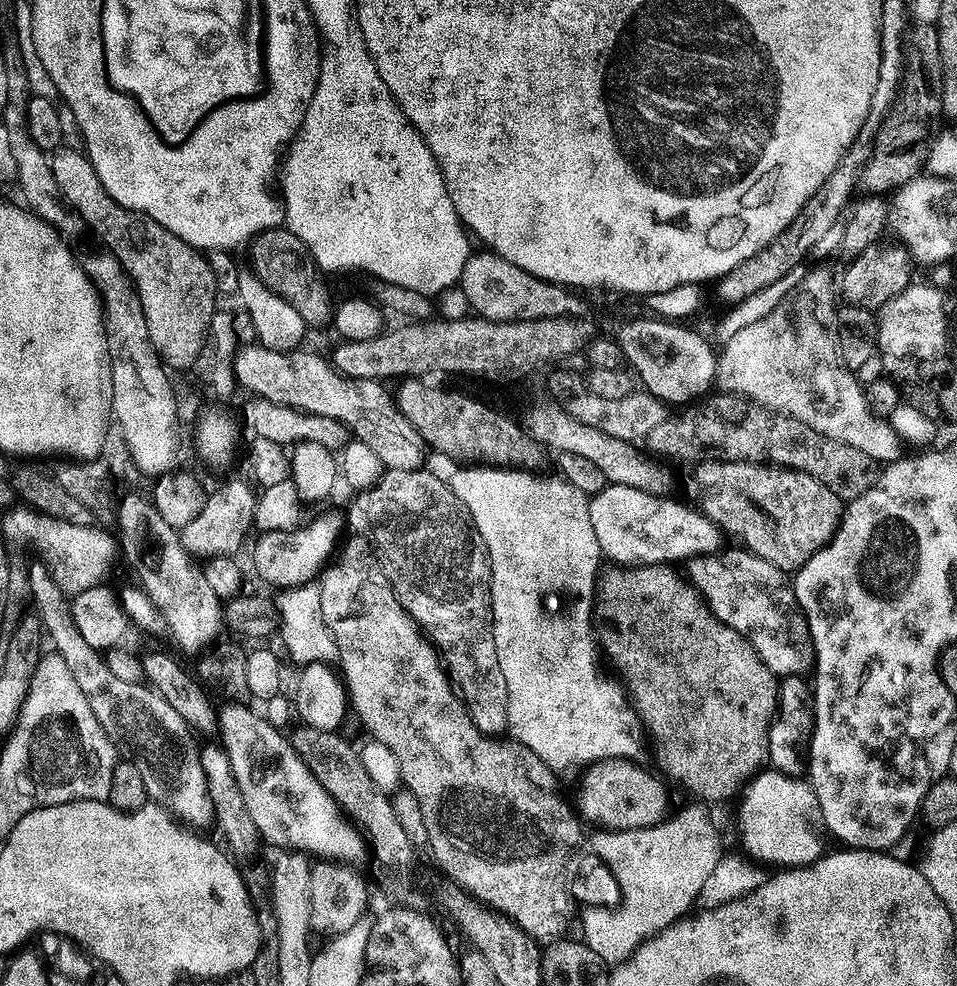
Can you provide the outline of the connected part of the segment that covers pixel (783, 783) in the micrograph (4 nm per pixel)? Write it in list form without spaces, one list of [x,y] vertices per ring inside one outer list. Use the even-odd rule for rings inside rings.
[[[761,770],[748,781],[746,787],[743,789],[742,795],[739,797],[740,803],[740,832],[744,835],[744,849],[754,860],[758,862],[765,862],[769,865],[780,864],[776,866],[799,866],[801,864],[813,864],[816,859],[822,855],[822,848],[820,848],[820,840],[816,836],[825,835],[826,829],[824,826],[824,819],[822,818],[822,806],[818,806],[818,798],[814,794],[811,783],[807,779],[797,778],[795,776],[787,776],[775,770]]]

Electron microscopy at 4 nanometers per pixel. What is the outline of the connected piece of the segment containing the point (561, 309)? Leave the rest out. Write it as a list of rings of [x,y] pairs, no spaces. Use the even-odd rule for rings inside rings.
[[[491,250],[469,255],[459,286],[466,292],[469,309],[486,320],[537,320],[547,316],[570,316],[577,311],[575,291],[539,280],[534,274],[506,262]]]

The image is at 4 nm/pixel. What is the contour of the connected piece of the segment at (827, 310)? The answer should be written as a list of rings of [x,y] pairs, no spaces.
[[[812,268],[801,280],[793,283],[792,289],[766,314],[766,318],[758,318],[758,322],[750,322],[743,330],[738,330],[734,338],[723,341],[716,358],[715,387],[721,393],[743,396],[756,404],[789,416],[810,430],[818,430],[826,438],[834,438],[834,442],[846,442],[846,446],[854,446],[854,450],[862,450],[871,460],[891,462],[900,459],[902,441],[894,434],[891,424],[881,416],[875,416],[864,397],[864,390],[855,372],[848,371],[840,360],[840,350],[836,342],[838,334],[838,284],[832,280],[832,272],[828,268]]]

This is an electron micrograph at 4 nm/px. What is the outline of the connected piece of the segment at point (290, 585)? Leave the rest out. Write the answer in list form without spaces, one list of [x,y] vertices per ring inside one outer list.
[[[324,512],[314,517],[309,524],[303,524],[285,532],[260,532],[252,548],[252,564],[257,574],[279,590],[295,590],[311,585],[311,580],[315,581],[333,559],[338,548],[336,539],[340,531],[346,528],[345,517],[336,512]]]

